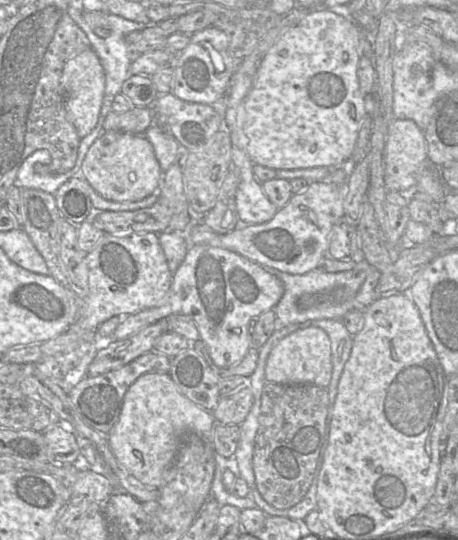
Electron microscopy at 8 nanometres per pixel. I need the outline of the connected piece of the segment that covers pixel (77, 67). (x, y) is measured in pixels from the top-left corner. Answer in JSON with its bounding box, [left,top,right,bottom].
[61,47,105,136]

